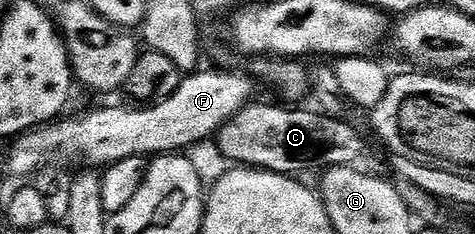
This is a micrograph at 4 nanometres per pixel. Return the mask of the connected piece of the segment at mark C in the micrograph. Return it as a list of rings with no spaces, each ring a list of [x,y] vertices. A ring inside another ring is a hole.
[[[253,102],[237,113],[217,133],[219,152],[235,166],[258,168],[294,177],[295,172],[311,168],[323,152],[327,168],[355,168],[368,174],[386,173],[387,164],[375,153],[375,148],[346,120],[334,120],[318,111],[298,112],[298,107],[277,108]]]

